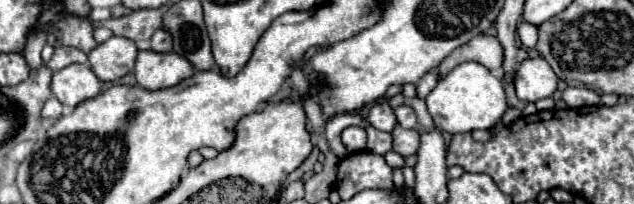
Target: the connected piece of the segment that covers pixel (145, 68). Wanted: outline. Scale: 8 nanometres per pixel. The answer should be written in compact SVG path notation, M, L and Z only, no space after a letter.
M138 50L138 56L136 56L136 66L134 66L134 76L138 80L138 84L142 88L148 88L148 90L158 90L158 88L168 88L168 86L174 86L186 78L190 78L194 74L194 66L180 54L176 52L154 52L154 50Z

